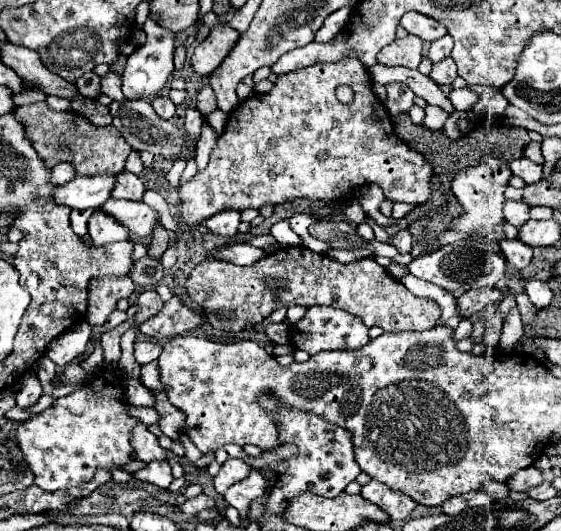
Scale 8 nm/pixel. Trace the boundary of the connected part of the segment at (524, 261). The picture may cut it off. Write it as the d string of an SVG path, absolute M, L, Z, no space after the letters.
M504 238L504 240L500 242L500 250L502 250L502 254L506 256L506 260L508 260L514 268L518 268L518 270L524 270L524 268L530 264L532 256L534 256L532 248L526 246L524 242L520 242L518 238L516 238L516 240Z

